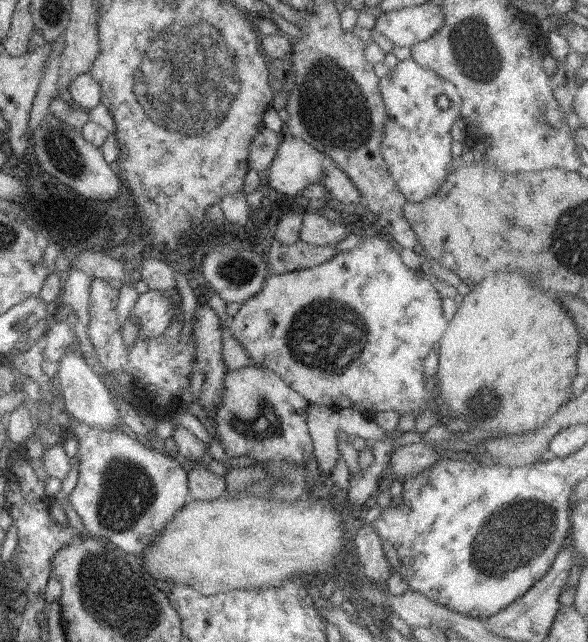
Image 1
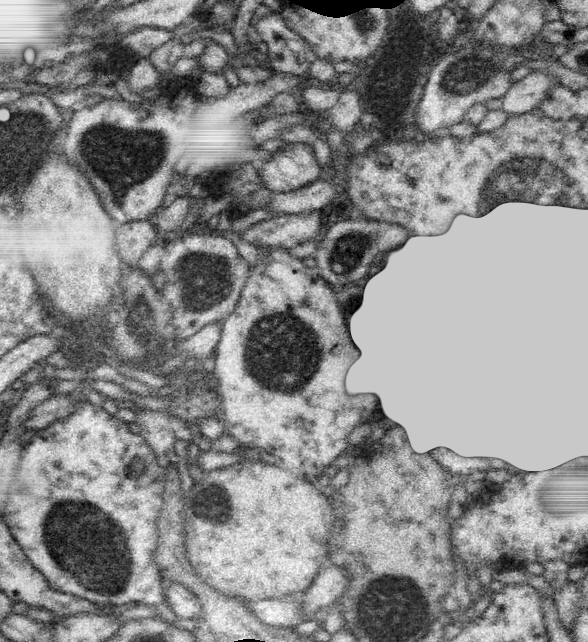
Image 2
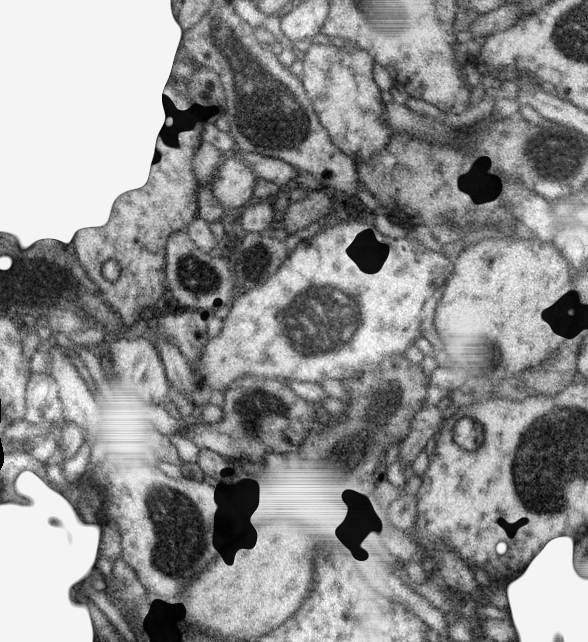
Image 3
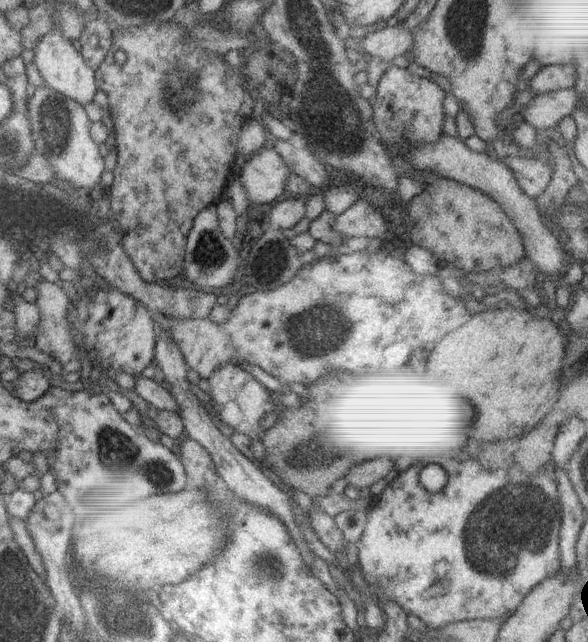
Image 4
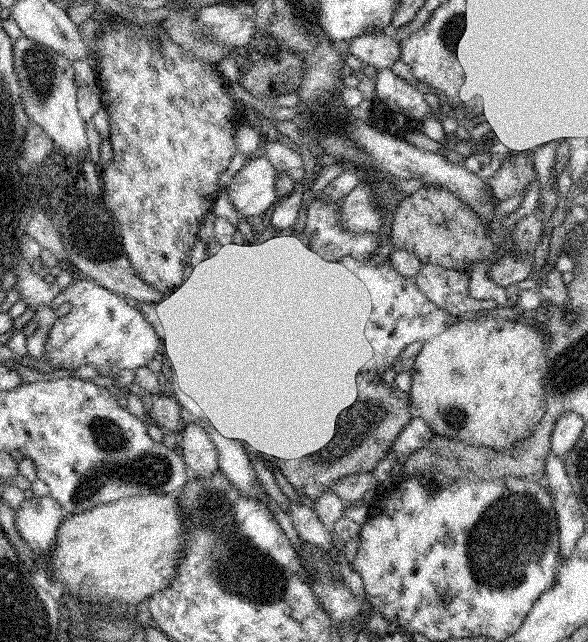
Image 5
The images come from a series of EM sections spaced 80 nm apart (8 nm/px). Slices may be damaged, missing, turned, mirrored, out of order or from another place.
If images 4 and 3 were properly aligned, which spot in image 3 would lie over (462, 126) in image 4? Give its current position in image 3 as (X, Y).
(391, 87)

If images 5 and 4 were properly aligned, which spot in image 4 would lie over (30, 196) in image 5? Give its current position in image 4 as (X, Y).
(40, 209)

